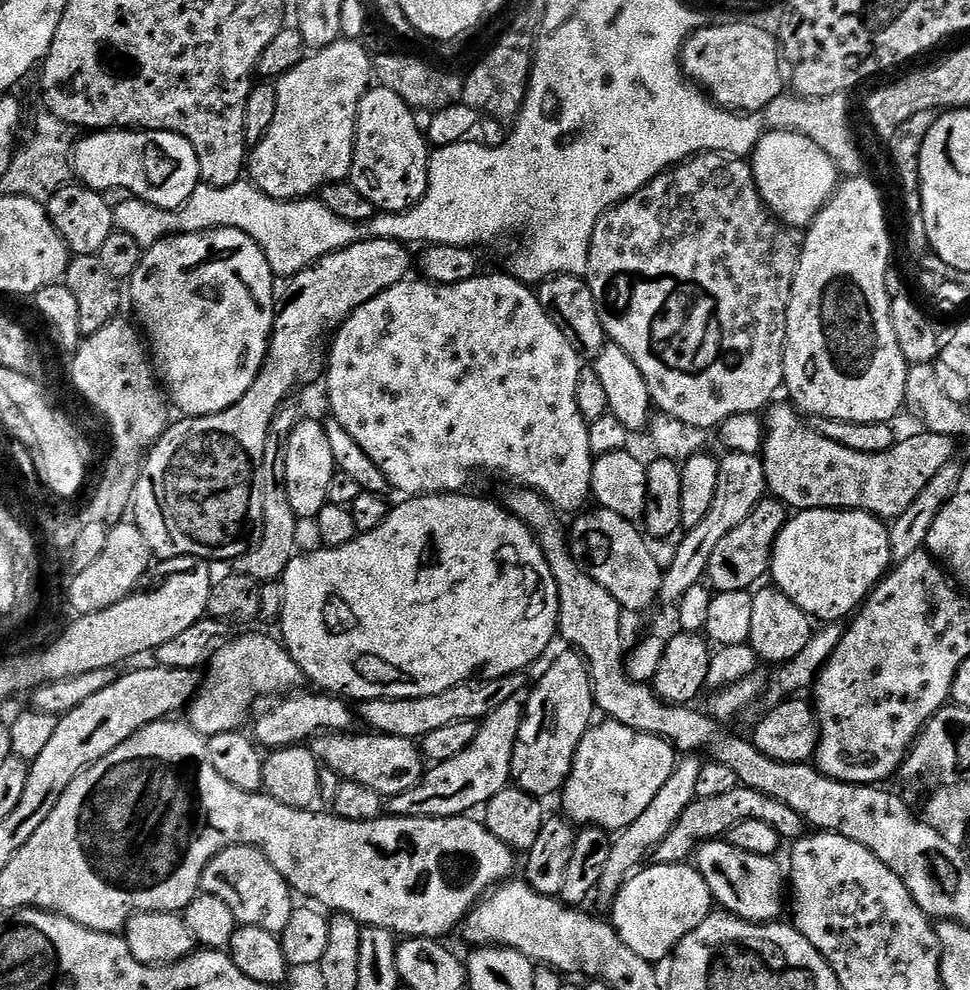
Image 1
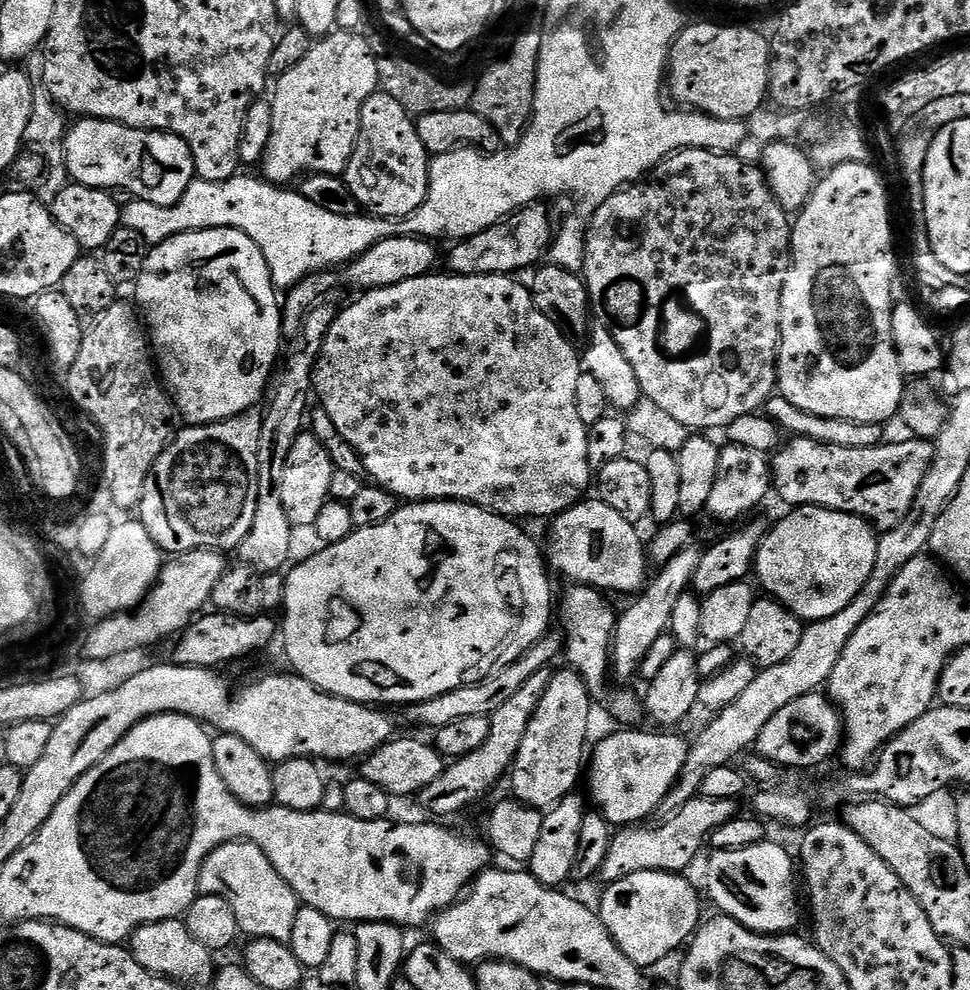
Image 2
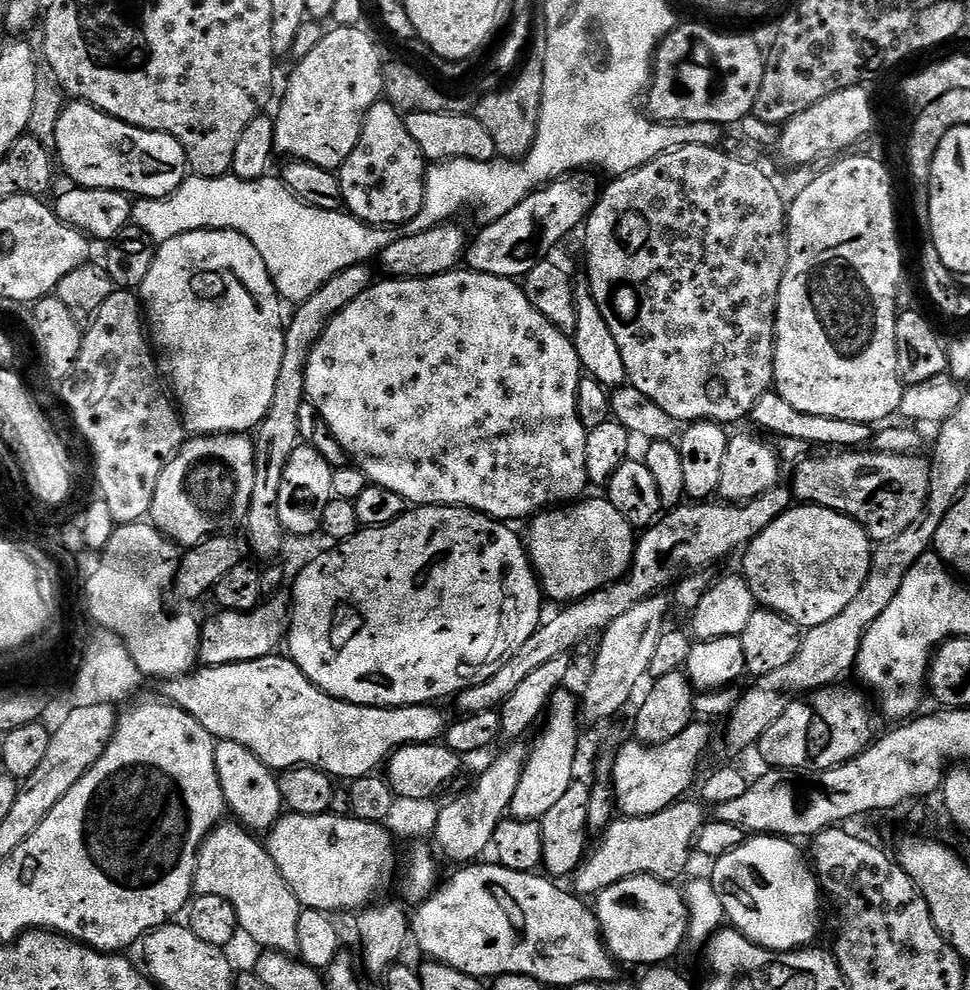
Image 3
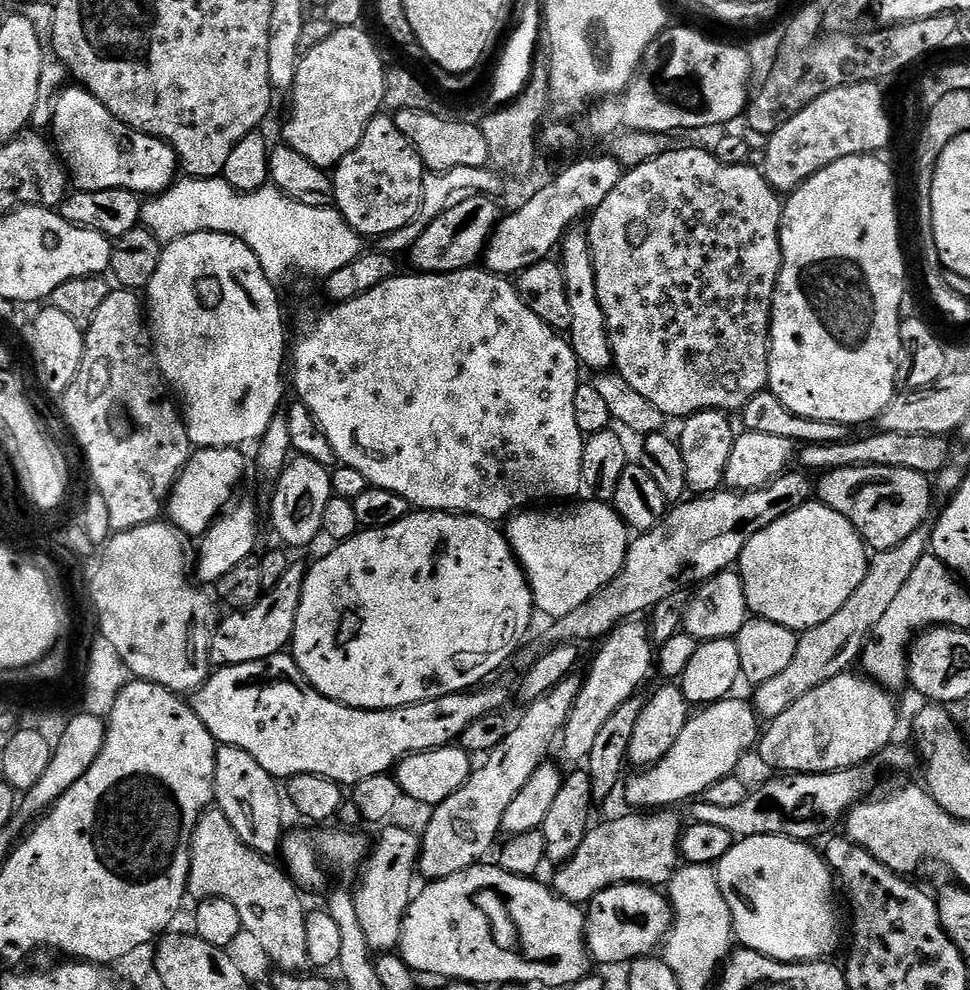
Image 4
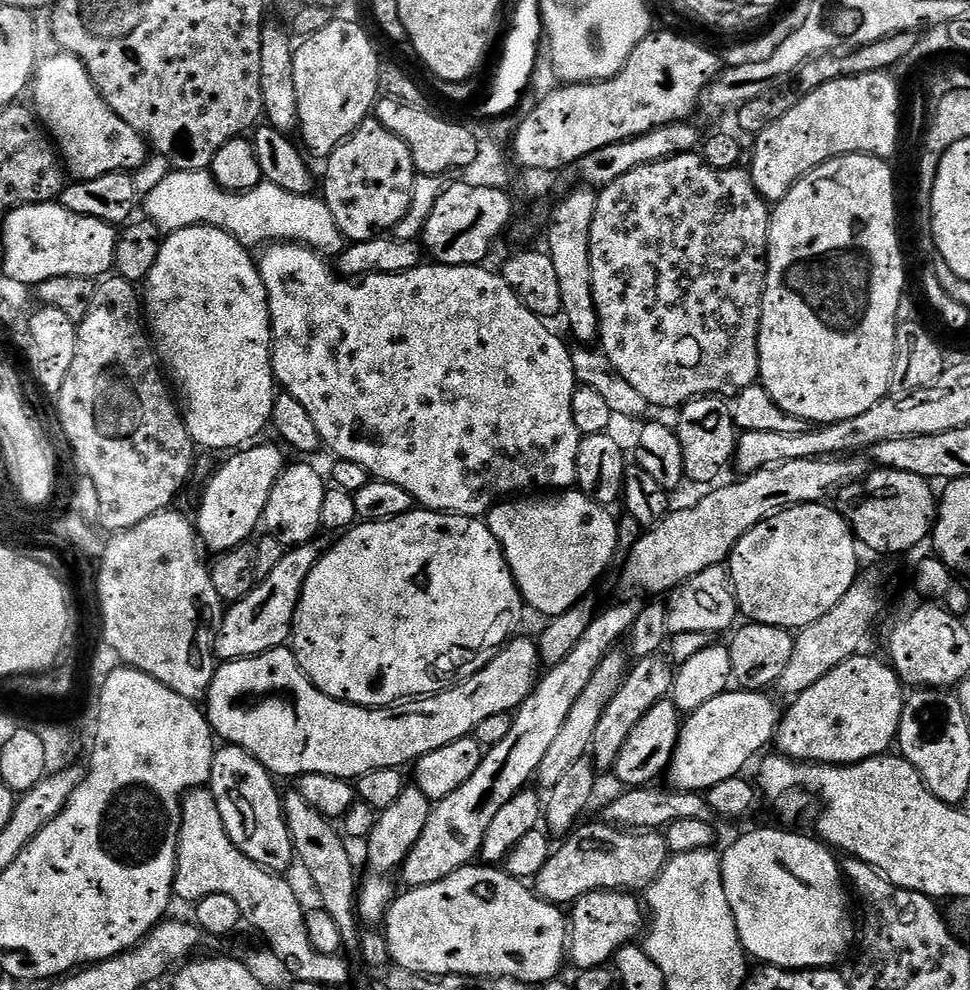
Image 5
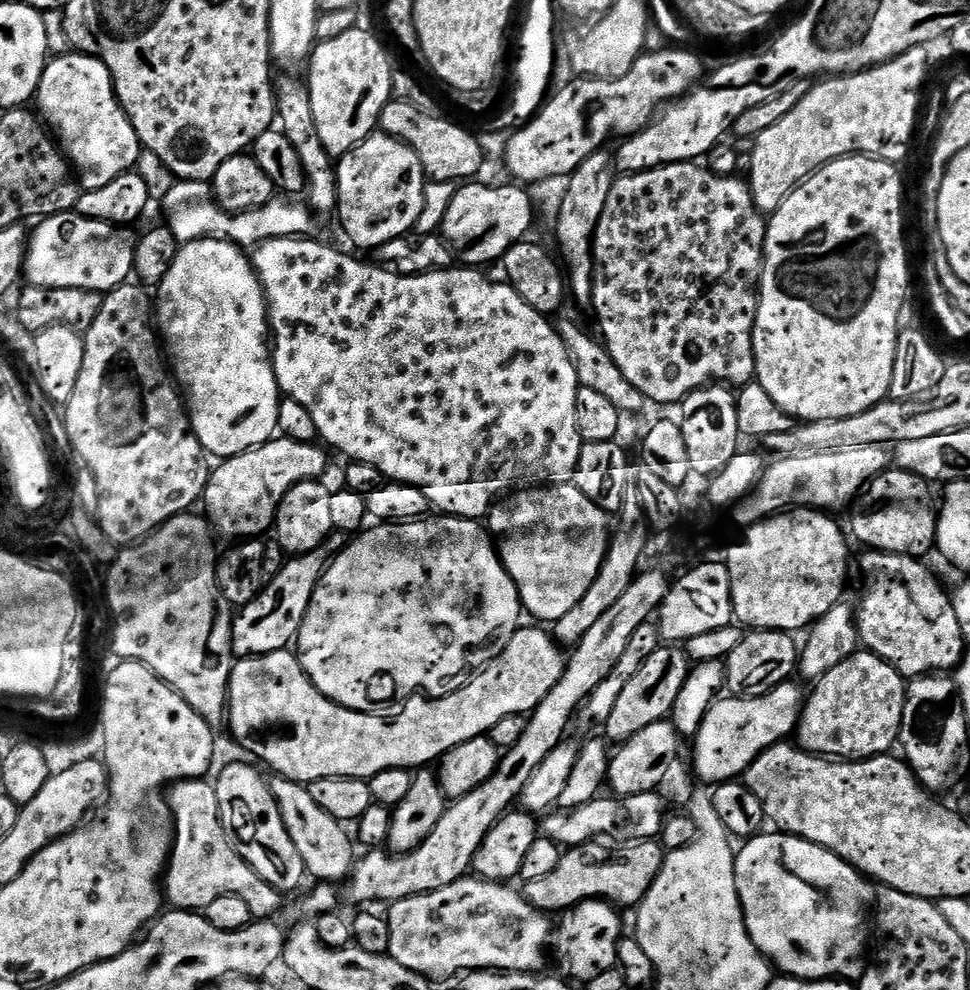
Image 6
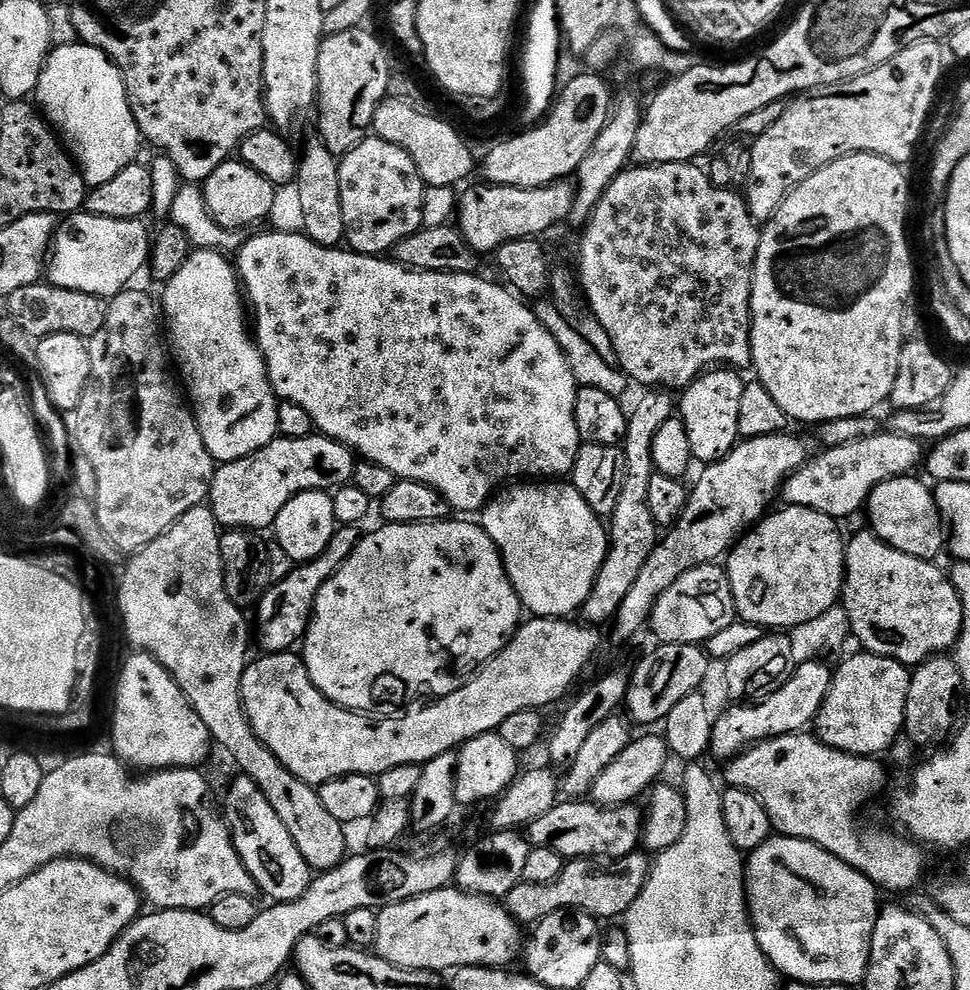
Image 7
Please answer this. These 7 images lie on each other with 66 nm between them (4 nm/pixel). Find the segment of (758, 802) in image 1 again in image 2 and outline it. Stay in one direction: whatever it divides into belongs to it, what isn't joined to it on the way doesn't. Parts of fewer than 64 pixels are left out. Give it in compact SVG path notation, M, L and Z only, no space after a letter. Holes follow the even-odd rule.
M695 796L686 806L671 813L661 824L653 828L648 826L624 826L612 837L612 845L606 860L602 862L599 879L605 885L614 883L624 876L639 872L679 872L687 873L688 867L696 860L696 855L711 841L714 830L718 826L726 826L726 822L736 819L738 815L737 801L726 798L706 798Z

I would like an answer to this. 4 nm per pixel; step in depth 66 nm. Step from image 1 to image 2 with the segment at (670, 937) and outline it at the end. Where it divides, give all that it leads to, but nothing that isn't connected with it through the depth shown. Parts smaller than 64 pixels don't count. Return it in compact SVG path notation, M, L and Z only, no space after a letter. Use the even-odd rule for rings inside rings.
M639 872L615 880L603 889L604 897L598 903L600 921L614 938L618 950L622 950L622 954L626 954L626 958L630 958L630 962L634 962L639 968L651 969L651 964L666 959L671 952L679 953L696 935L696 930L702 923L700 896L688 878L679 872Z

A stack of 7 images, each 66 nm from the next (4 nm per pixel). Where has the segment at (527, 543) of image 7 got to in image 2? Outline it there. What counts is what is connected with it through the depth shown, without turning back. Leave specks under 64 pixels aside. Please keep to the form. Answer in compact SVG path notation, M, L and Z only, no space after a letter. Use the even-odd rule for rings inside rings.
M585 498L576 504L572 508L567 508L565 512L560 513L559 516L555 517L551 521L552 524L552 560L550 556L550 568L553 573L565 572L569 576L569 581L572 584L588 584L591 588L599 588L605 593L613 594L612 592L634 592L633 594L639 593L641 589L645 587L646 581L649 579L650 573L648 574L648 568L650 569L650 560L646 555L646 544L640 541L640 536L637 525L631 524L626 518L622 518L622 514L618 514L618 510L610 510L610 506L606 506L604 501L599 498Z

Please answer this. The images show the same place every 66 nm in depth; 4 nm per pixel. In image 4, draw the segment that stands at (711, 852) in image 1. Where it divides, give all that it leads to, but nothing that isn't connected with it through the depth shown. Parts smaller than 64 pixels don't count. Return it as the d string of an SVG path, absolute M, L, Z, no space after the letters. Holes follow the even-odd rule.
M755 836L745 840L737 839L731 850L714 866L718 886L722 890L722 898L726 898L726 906L730 906L734 936L743 947L754 950L758 954L768 956L772 960L781 960L784 964L806 964L813 960L824 960L840 944L840 928L836 925L836 908L832 905L832 888L834 892L834 877L819 851L812 849L811 843L802 840L792 840L788 836Z

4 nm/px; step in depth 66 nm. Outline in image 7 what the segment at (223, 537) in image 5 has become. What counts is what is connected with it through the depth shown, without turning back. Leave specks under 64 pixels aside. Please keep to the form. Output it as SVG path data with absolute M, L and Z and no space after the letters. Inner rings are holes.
M313 434L306 438L277 438L271 440L265 448L260 448L253 456L241 460L232 460L228 464L220 464L216 476L212 479L210 507L217 524L224 530L264 530L271 529L276 522L276 516L286 506L291 496L299 492L323 492L335 490L347 485L353 479L357 457L351 448L332 440L323 434Z

